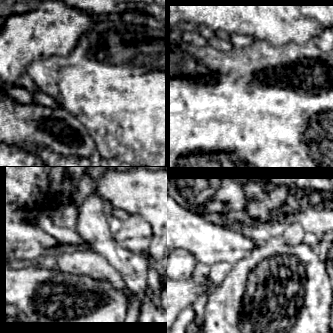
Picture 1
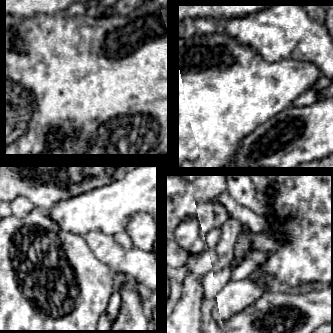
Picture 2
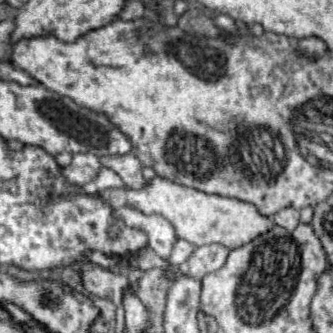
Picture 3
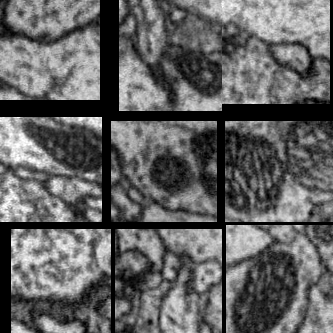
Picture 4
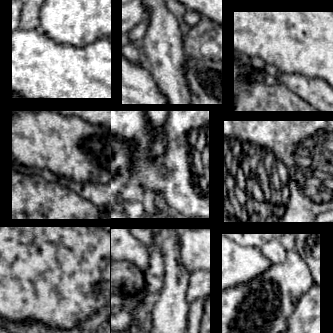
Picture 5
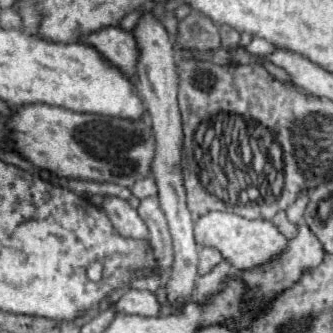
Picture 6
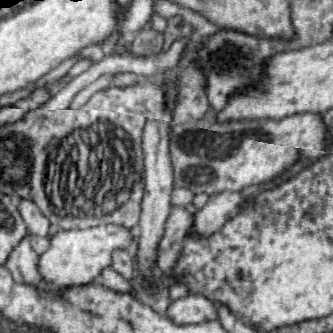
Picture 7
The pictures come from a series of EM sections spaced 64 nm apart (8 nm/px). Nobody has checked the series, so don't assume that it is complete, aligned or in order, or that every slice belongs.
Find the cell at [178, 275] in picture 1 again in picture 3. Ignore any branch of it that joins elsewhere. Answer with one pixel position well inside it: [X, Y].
[162, 234]

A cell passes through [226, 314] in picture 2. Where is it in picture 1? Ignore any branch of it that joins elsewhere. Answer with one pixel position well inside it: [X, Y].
[93, 265]

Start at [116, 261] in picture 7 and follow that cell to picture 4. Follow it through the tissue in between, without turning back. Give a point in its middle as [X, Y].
[206, 275]

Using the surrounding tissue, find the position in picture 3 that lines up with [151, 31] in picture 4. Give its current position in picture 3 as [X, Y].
[156, 19]

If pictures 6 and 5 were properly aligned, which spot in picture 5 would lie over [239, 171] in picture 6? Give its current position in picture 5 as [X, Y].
[246, 193]

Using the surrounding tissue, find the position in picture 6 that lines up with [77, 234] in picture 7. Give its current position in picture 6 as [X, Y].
[255, 222]

